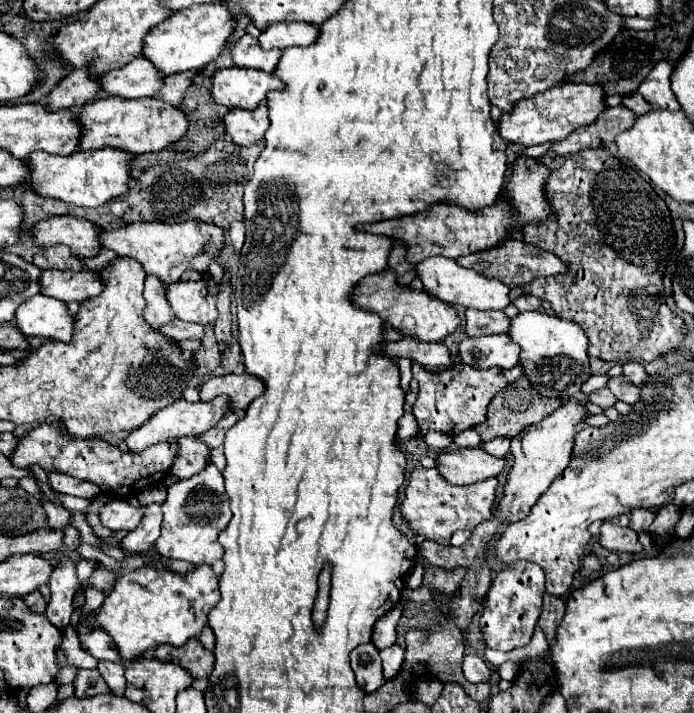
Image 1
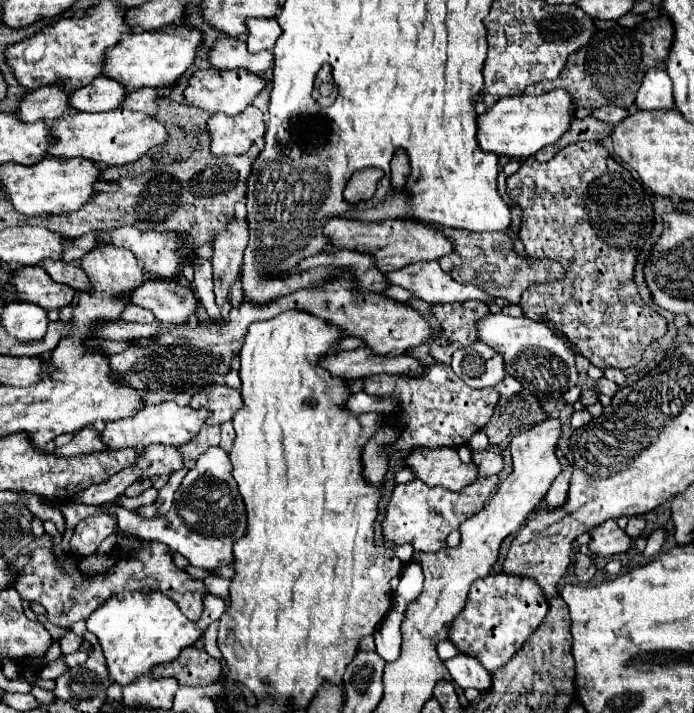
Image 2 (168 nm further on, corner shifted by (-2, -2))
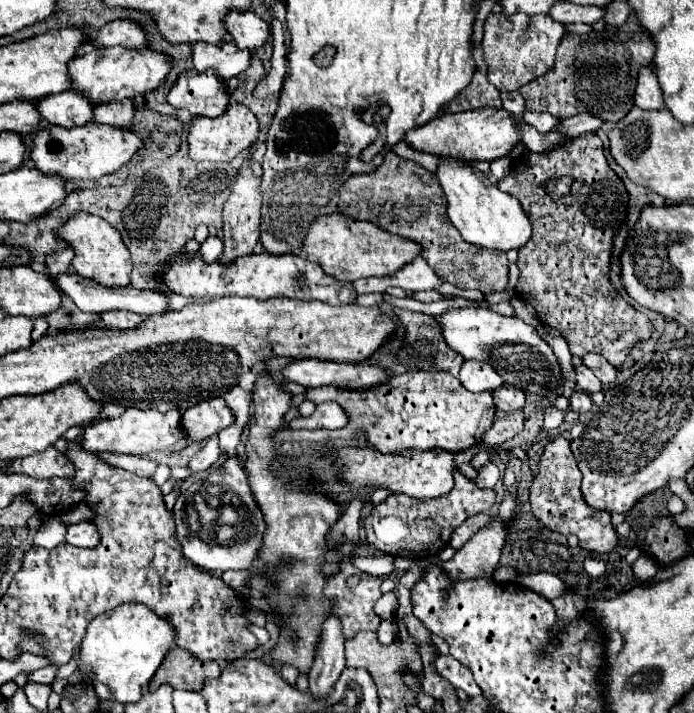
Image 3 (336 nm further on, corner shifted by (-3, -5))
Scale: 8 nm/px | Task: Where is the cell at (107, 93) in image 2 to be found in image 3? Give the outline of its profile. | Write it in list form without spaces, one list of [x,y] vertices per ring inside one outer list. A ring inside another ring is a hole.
[[[72,89],[44,97],[34,105],[38,107],[38,113],[46,123],[66,129],[86,125],[92,119],[92,109],[94,109],[94,105],[84,95]]]

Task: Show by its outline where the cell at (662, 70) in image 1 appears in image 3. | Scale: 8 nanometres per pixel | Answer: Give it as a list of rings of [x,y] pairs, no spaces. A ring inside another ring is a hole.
[[[650,67],[638,71],[638,85],[636,85],[636,93],[634,93],[634,103],[640,109],[662,109],[664,107],[658,79],[654,77],[654,71]]]

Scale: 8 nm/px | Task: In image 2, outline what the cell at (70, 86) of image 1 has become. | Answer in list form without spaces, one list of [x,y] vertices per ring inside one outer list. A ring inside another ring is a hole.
[[[41,86],[33,92],[27,92],[19,104],[17,118],[23,122],[37,122],[37,120],[55,120],[69,110],[69,92],[65,86]]]

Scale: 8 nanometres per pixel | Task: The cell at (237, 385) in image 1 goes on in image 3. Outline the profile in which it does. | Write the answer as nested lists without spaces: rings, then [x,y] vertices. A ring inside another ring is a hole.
[[[222,397],[202,401],[182,415],[182,425],[186,429],[186,439],[190,441],[204,441],[218,431],[230,427],[234,423],[234,413],[228,409]]]

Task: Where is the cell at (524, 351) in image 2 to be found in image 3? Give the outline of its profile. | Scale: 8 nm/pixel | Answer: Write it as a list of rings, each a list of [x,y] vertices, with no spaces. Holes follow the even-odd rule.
[[[466,307],[466,309],[450,309],[442,315],[434,317],[440,325],[440,333],[446,339],[446,345],[460,353],[466,361],[486,361],[490,363],[500,377],[522,389],[536,395],[554,395],[560,381],[560,363],[556,361],[554,351],[542,341],[534,327],[526,325],[518,317],[504,317],[490,309],[482,307]]]

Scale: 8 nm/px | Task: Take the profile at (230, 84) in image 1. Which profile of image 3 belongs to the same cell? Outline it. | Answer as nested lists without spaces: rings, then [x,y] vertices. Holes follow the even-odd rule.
[[[214,71],[206,73],[182,73],[172,85],[166,101],[176,109],[186,109],[194,117],[218,117],[228,107],[228,93],[224,91],[224,79]]]

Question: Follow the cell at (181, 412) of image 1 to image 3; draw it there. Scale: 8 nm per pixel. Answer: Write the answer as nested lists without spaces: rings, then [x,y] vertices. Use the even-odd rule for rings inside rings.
[[[126,409],[116,419],[102,419],[90,423],[82,433],[82,447],[90,453],[126,453],[126,455],[146,455],[148,451],[180,451],[188,445],[184,431],[180,427],[178,409],[166,413],[154,409]]]

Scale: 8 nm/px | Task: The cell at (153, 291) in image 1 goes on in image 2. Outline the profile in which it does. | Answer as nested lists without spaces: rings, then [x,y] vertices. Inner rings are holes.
[[[127,306],[125,308],[125,312],[121,314],[121,318],[125,320],[125,322],[153,322],[155,318],[153,318],[153,312],[151,310],[145,310],[145,308],[141,308],[141,306]]]

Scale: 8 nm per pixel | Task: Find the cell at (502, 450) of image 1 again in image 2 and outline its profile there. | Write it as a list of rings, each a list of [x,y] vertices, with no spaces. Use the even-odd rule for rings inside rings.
[[[483,450],[483,452],[471,452],[471,458],[477,462],[481,470],[481,478],[487,478],[489,474],[499,474],[503,470],[503,458],[501,454],[493,450]]]

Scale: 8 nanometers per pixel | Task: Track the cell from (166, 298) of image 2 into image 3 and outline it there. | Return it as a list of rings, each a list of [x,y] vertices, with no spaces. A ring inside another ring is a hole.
[[[76,273],[58,275],[56,283],[64,291],[64,295],[68,295],[76,303],[76,307],[82,309],[82,311],[104,313],[104,311],[110,311],[110,309],[124,309],[124,311],[138,313],[142,317],[148,317],[152,313],[168,311],[168,307],[166,307],[168,305],[168,297],[164,293],[158,293],[158,291],[140,291],[140,289],[134,289],[130,285],[126,285],[126,287],[102,287],[102,285],[96,285],[94,281],[84,279],[84,277],[76,275]]]

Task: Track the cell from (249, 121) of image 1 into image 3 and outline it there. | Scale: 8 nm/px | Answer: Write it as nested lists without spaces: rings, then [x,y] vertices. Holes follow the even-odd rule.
[[[230,103],[222,117],[192,117],[188,127],[188,155],[192,161],[232,161],[240,151],[248,149],[258,139],[258,121],[242,103]]]

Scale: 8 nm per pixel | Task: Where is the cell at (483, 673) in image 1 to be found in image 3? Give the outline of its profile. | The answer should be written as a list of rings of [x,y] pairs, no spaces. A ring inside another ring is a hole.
[[[438,655],[436,661],[434,661],[434,667],[436,671],[446,679],[450,681],[454,687],[462,689],[468,693],[468,697],[476,697],[476,695],[482,695],[480,687],[476,685],[470,669],[466,669],[460,661],[456,661],[454,657],[450,655]]]

